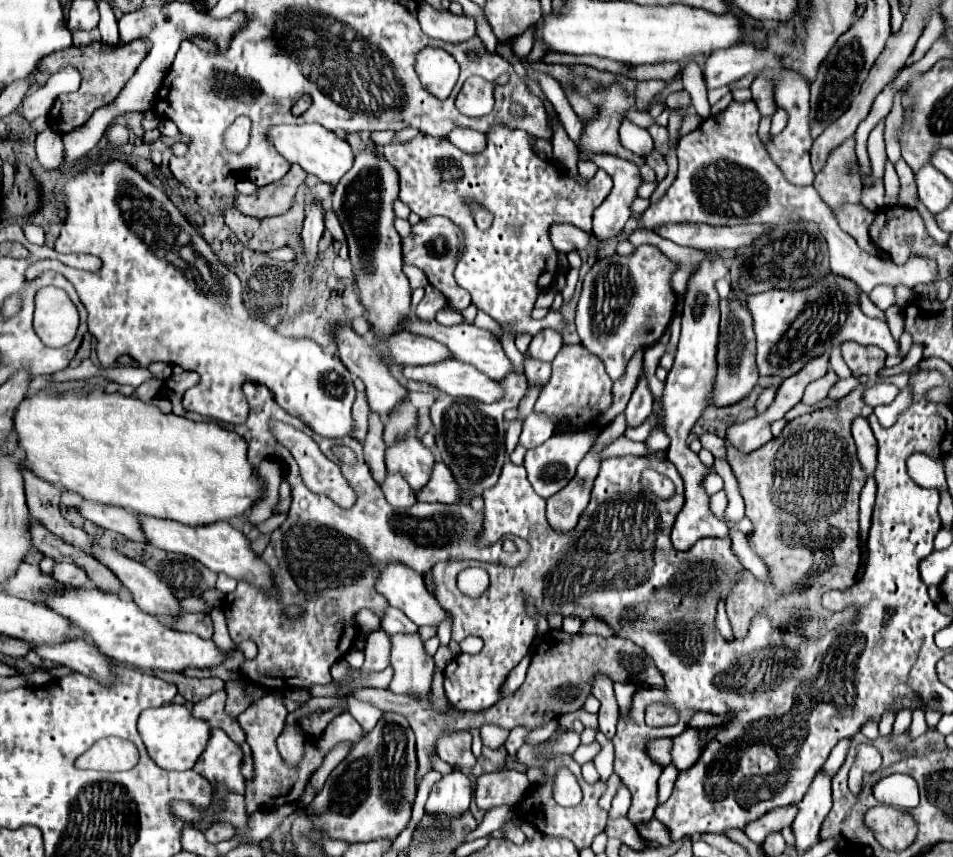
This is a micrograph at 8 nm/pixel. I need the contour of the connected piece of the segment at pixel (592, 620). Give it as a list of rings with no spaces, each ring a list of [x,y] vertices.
[[[590,616],[586,622],[584,622],[584,628],[582,628],[581,634],[596,634],[607,638],[613,635],[612,628],[608,628],[608,624],[604,624],[604,620],[598,620],[596,616]]]

